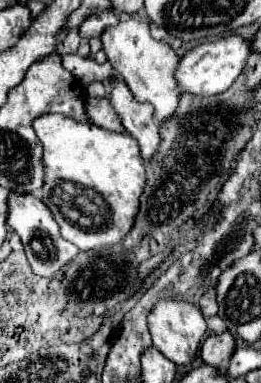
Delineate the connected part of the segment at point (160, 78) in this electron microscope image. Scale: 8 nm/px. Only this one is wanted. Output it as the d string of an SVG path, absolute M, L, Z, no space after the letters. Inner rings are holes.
M142 20L118 22L116 28L108 28L102 34L102 46L108 56L108 62L112 64L112 68L116 68L116 72L120 72L134 98L138 102L150 102L154 106L154 116L158 124L162 126L168 118L172 118L174 112L178 110L182 96L182 90L174 78L180 56L166 42L158 42L150 36L148 22Z

